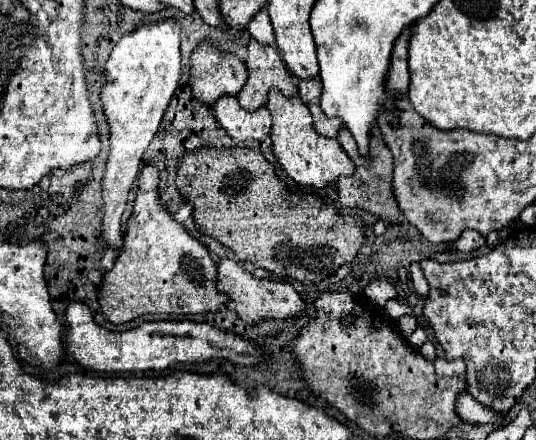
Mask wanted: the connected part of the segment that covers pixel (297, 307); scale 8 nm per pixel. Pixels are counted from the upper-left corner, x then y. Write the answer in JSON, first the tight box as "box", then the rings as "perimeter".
{"box":[218,258,306,324],"perimeter":[[[228,258],[220,260],[218,266],[218,290],[224,292],[232,302],[236,302],[238,316],[248,324],[256,324],[262,320],[292,320],[306,310],[302,296],[292,288],[292,284],[254,278],[238,262]]]}

